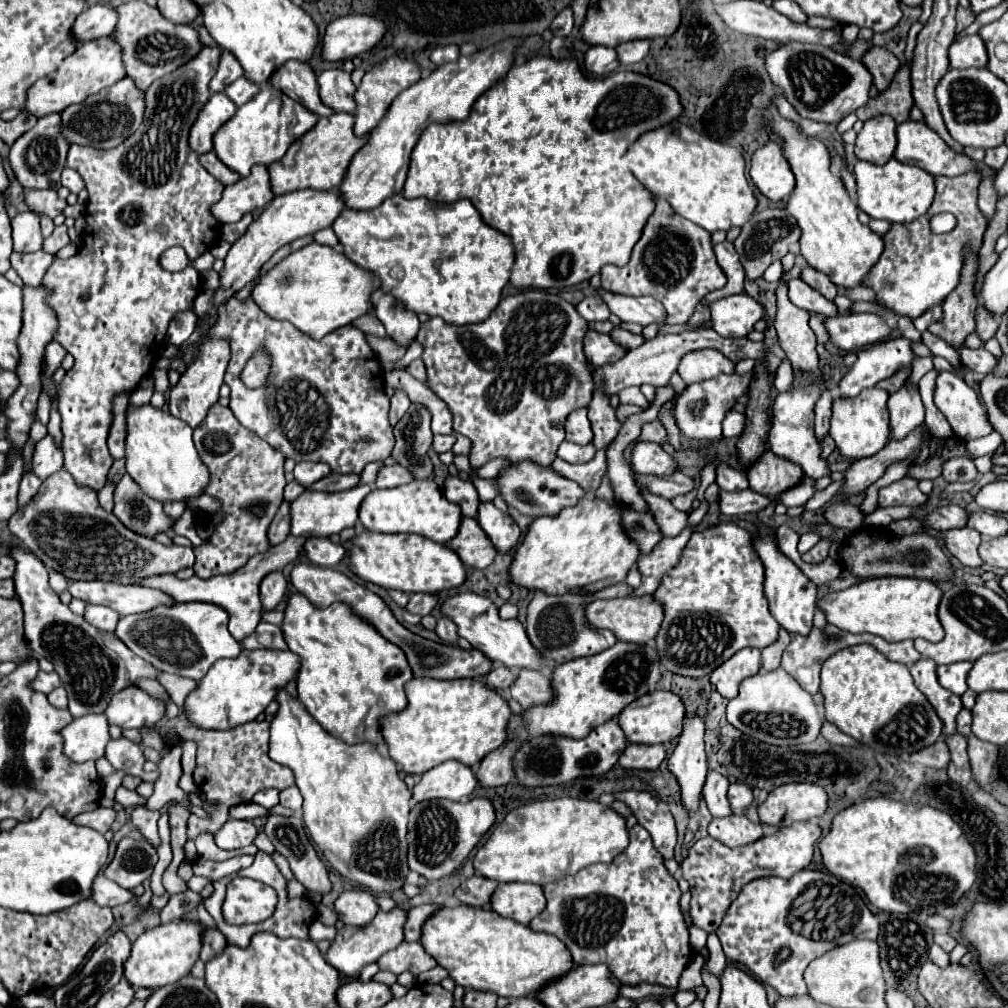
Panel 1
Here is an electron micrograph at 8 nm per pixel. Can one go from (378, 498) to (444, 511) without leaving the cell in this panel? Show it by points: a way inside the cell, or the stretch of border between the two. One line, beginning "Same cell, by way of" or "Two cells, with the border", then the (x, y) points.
Same cell, by way of (425, 518)

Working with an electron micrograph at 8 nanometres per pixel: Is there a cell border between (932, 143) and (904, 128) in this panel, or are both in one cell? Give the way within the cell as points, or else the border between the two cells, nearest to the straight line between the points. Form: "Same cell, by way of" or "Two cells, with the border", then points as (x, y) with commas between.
Same cell, by way of (906, 135)

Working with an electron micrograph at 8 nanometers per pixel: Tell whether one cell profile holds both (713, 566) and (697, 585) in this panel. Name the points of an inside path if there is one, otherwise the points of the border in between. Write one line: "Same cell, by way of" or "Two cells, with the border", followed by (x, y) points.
Same cell, by way of (711, 580)

